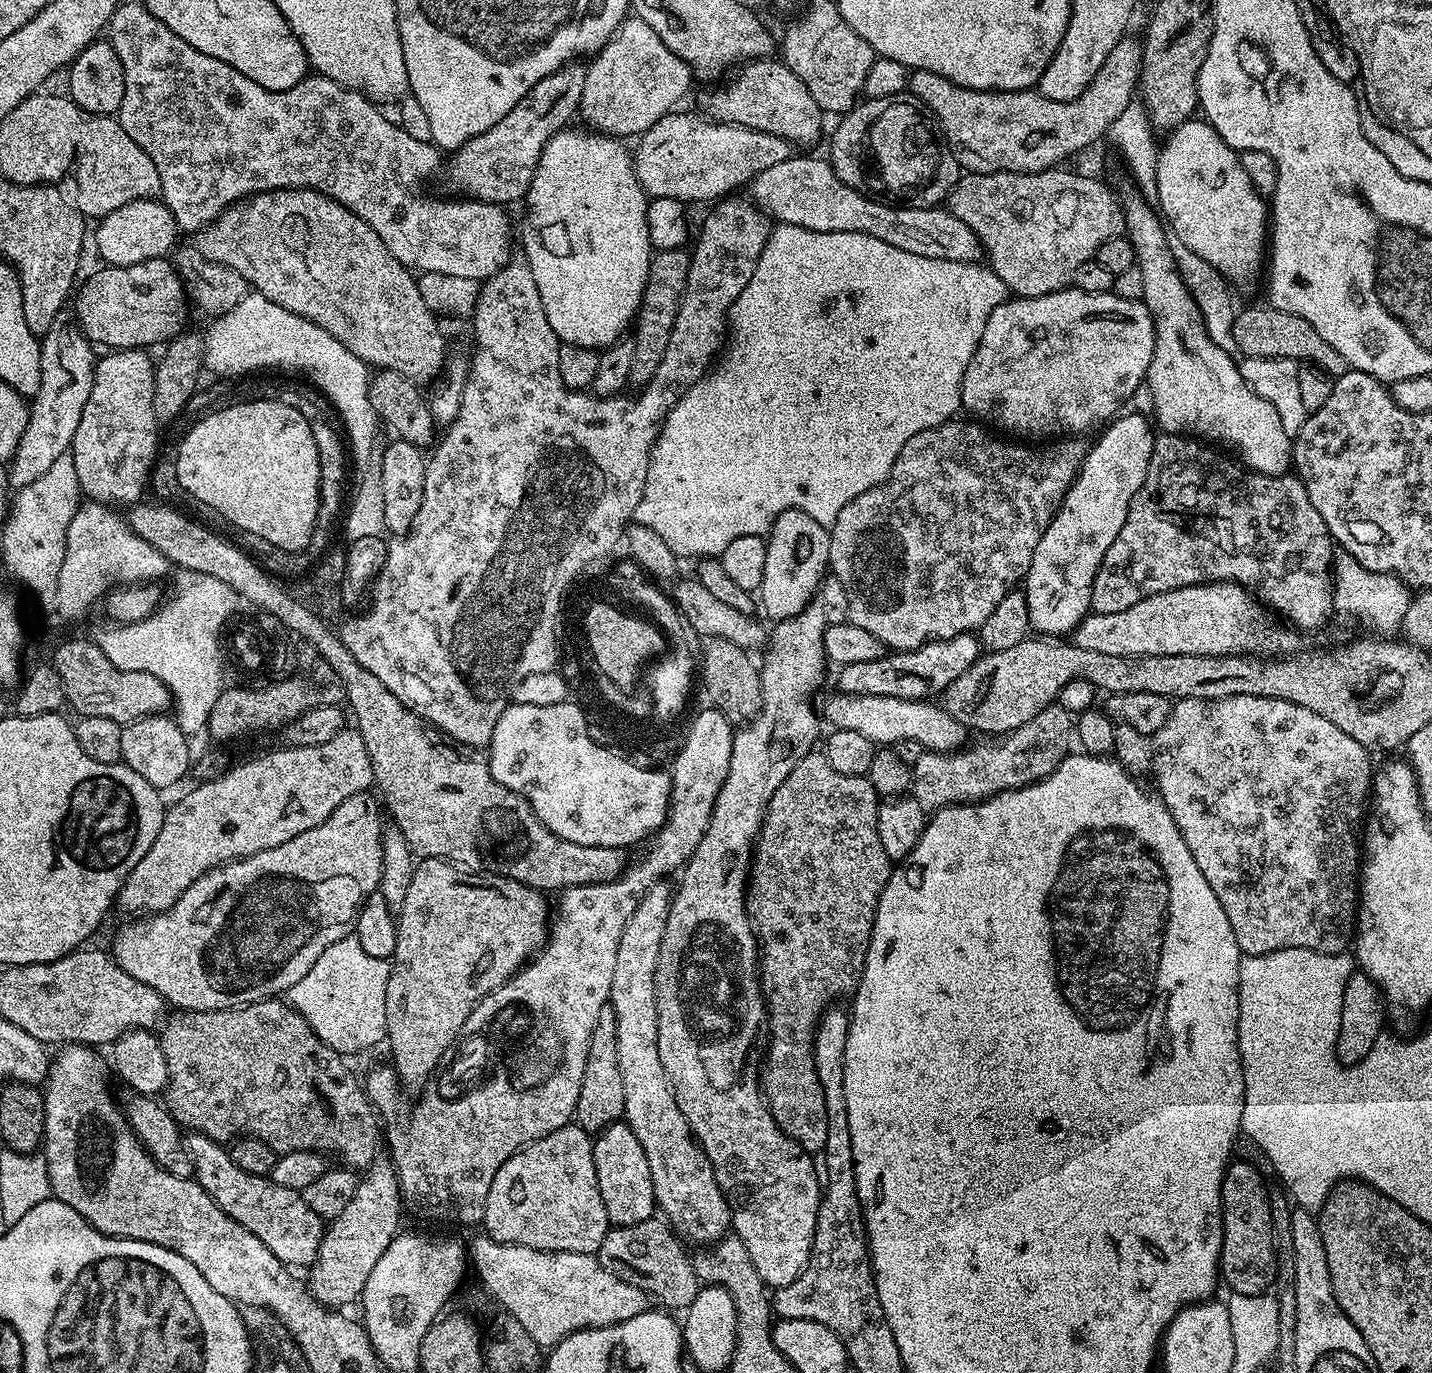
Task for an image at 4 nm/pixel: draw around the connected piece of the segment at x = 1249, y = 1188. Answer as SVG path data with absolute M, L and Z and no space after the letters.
M1237 1159L1229 1163L1224 1171L1220 1187L1220 1205L1222 1206L1222 1250L1220 1251L1219 1275L1229 1284L1229 1289L1247 1296L1263 1296L1273 1287L1278 1275L1276 1269L1276 1244L1272 1241L1272 1204L1268 1201L1268 1188L1264 1185L1264 1176L1252 1164Z

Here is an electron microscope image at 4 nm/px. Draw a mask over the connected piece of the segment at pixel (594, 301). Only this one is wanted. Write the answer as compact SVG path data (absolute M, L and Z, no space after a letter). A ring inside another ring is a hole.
M561 130L555 132L546 142L542 150L542 158L539 166L534 170L532 185L526 197L528 209L524 212L524 229L519 229L518 240L524 243L523 259L528 265L530 274L534 274L534 286L538 286L538 298L542 298L542 310L546 310L546 322L550 322L550 330L560 339L561 344L573 344L593 350L609 348L625 335L624 332L633 327L636 312L640 308L640 299L646 286L646 278L650 270L650 262L654 255L654 249L650 242L650 230L648 229L648 206L650 197L644 191L636 177L634 156L631 151L623 148L621 141L614 136L597 134L595 131L586 131L580 134L573 130Z

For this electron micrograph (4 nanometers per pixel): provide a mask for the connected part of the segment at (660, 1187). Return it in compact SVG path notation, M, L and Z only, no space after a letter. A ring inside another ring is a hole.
M661 882L650 886L646 894L638 902L638 910L630 914L626 926L622 930L622 938L618 946L618 959L614 961L614 982L610 1007L614 1010L614 1018L618 1026L618 1066L622 1070L622 1091L626 1094L626 1106L623 1119L630 1126L634 1138L642 1142L642 1150L646 1150L646 1162L650 1162L650 1178L654 1186L656 1207L663 1219L685 1241L693 1240L696 1246L707 1246L720 1239L729 1231L732 1223L732 1211L728 1208L728 1200L722 1194L718 1182L714 1178L714 1170L700 1149L700 1143L692 1135L690 1126L678 1110L678 1102L672 1093L670 1082L662 1070L662 1058L658 1058L658 1010L656 1009L656 967L658 966L658 950L660 939L666 930L668 908L672 905L673 889Z

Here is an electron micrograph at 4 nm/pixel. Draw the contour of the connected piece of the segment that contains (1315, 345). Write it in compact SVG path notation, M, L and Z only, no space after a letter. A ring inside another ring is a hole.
M1271 306L1264 308L1243 308L1236 313L1234 322L1234 342L1238 342L1240 356L1253 356L1254 358L1290 358L1303 362L1308 366L1315 366L1335 378L1349 371L1350 365L1306 318L1298 318L1298 314L1283 312Z

